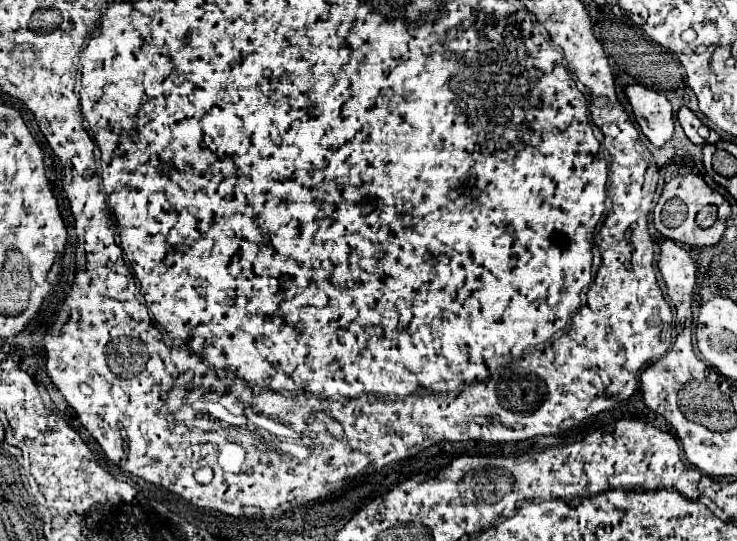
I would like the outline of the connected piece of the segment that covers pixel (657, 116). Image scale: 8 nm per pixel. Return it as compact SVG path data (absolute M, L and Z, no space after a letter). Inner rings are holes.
M642 85L626 87L626 95L642 133L656 147L664 147L674 137L672 105L668 103L668 99L662 93L656 93Z

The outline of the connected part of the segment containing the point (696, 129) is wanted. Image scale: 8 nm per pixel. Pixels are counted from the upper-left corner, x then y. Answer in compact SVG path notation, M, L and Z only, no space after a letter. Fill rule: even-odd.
M682 107L682 109L678 111L678 121L680 121L680 125L682 125L686 137L688 137L694 145L698 145L698 147L704 147L704 145L708 145L708 143L718 143L718 141L720 141L720 137L718 137L716 131L708 131L708 137L702 137L702 135L700 135L702 121L700 121L690 109L686 109L686 107Z

